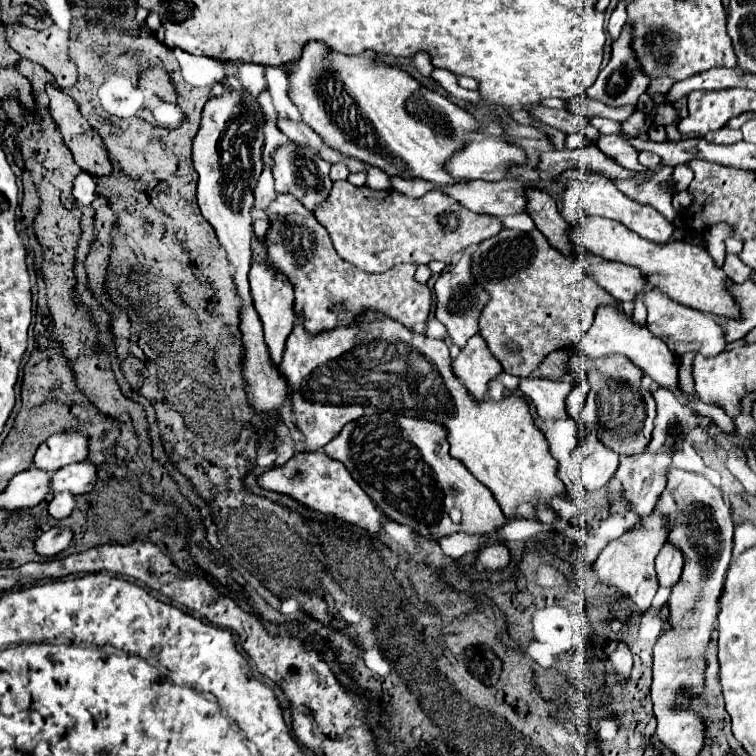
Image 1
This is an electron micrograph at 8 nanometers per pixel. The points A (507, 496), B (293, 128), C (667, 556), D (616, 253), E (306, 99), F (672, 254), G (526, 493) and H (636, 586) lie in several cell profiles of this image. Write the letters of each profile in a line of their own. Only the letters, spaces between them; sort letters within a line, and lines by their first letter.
A G
B
C
D F
E
H

